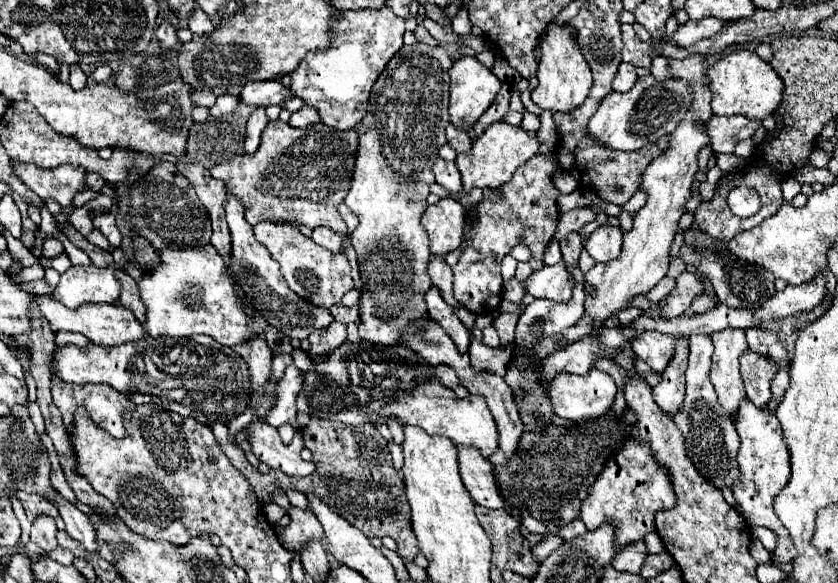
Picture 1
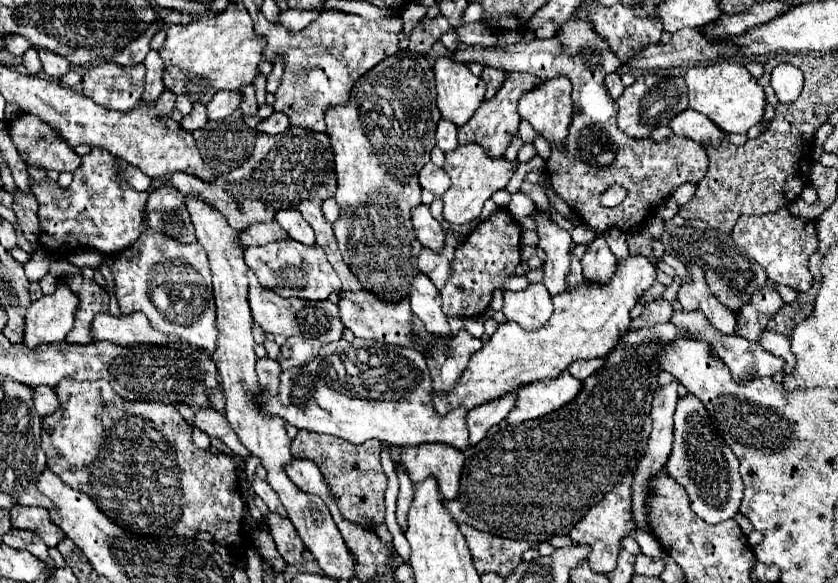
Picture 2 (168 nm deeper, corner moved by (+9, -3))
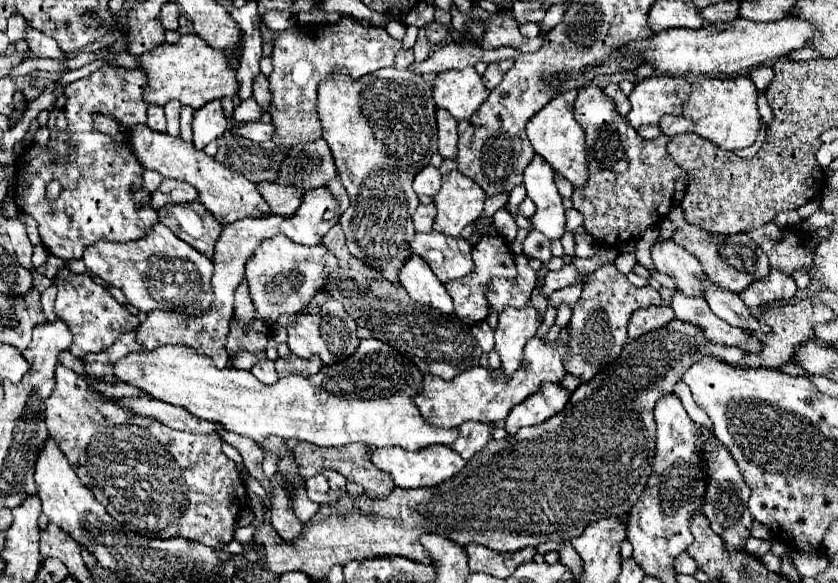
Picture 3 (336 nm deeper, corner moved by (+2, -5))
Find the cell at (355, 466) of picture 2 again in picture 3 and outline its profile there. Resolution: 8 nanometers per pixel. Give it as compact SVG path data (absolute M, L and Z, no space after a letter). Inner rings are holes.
M299 443L293 449L293 453L297 457L297 463L299 463L303 479L313 477L313 475L326 469L332 469L337 473L341 473L341 475L345 475L349 481L363 485L365 487L365 495L369 499L383 499L395 489L395 481L391 479L391 475L373 465L373 461L369 459L369 449L363 443L349 443L345 447L315 447L311 443Z

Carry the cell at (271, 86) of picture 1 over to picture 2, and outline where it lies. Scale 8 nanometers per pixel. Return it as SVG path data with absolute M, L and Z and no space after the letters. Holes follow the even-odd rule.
M220 91L212 97L212 101L206 105L208 109L208 121L216 121L216 119L224 119L228 117L234 109L238 109L240 105L240 93L232 93L232 91Z

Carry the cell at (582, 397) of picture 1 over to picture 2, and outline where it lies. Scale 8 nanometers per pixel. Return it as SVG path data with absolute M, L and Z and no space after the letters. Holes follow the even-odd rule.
M568 371L560 373L560 377L552 381L548 379L534 381L518 391L516 405L508 413L506 423L516 425L528 419L544 417L546 413L552 413L562 405L570 403L580 389L582 389L582 381L574 379Z

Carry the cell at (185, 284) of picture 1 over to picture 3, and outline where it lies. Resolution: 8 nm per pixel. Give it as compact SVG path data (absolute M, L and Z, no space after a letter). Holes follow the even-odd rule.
M157 223L139 241L89 245L83 253L83 261L89 273L119 287L127 301L141 313L155 309L177 311L185 321L189 321L197 313L207 311L215 301L215 293L211 289L213 261L175 237L167 227L163 227L163 223Z

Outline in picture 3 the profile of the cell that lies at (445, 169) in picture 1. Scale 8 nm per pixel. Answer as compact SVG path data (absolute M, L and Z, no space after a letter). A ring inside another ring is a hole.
M427 165L423 171L417 173L413 181L413 189L417 195L437 195L441 189L441 173L435 165Z

